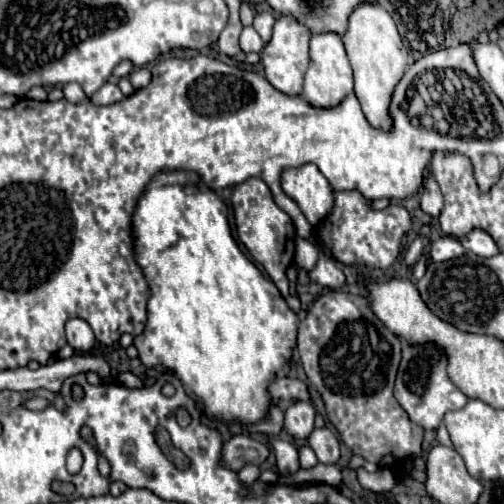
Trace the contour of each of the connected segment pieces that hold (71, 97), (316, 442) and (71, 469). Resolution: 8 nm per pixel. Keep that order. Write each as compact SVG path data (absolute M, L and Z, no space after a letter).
M66 84L64 86L64 98L68 102L80 102L80 100L86 98L86 94L82 92L82 88L78 84Z
M316 428L308 438L310 448L316 452L322 464L336 464L340 460L338 436L328 428Z
M78 448L69 451L66 458L66 468L70 474L76 474L80 471L83 464L83 456Z

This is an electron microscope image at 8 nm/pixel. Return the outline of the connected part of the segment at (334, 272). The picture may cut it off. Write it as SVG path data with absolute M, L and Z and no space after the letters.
M320 252L320 260L318 260L316 268L310 272L310 278L326 288L340 288L346 282L346 276L336 266L336 260L326 256L324 252Z

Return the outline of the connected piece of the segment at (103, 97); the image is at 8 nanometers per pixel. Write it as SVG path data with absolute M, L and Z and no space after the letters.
M106 82L106 84L96 92L96 94L92 94L92 96L90 96L90 100L92 100L94 104L106 106L106 104L116 104L116 102L124 100L124 94L120 92L120 88L118 88L116 84Z

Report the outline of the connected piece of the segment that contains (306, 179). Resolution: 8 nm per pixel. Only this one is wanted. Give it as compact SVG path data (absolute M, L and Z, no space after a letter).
M314 164L282 170L280 182L282 190L300 206L312 226L332 210L332 188Z

